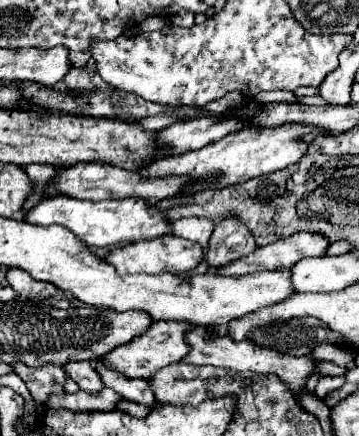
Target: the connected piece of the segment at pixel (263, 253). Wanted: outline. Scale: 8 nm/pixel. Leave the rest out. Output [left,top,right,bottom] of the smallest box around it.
[216,233,330,275]

